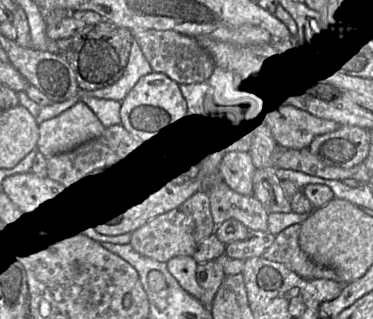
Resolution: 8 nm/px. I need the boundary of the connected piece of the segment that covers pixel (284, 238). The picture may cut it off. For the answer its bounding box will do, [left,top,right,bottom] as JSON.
[261,224,337,281]

